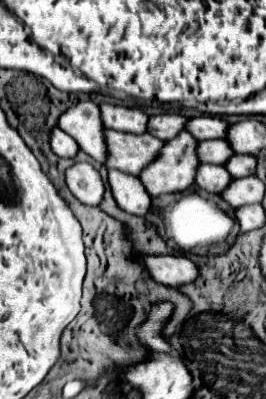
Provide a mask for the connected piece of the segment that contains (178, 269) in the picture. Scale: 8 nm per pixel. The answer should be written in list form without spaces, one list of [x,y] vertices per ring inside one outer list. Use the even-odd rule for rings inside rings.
[[[144,256],[144,262],[148,262],[148,270],[154,276],[154,280],[164,282],[166,286],[190,284],[200,276],[200,268],[186,256]]]

